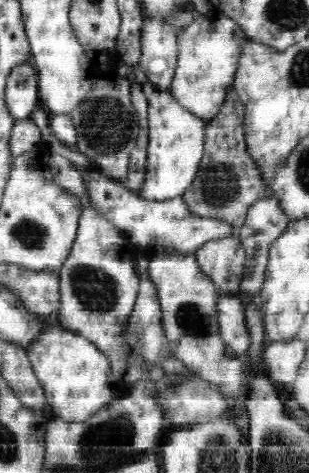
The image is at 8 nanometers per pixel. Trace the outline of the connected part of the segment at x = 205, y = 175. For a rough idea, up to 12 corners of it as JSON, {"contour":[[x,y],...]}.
{"contour":[[221,106],[205,129],[194,214],[239,229],[267,194],[245,148],[246,107]]}

